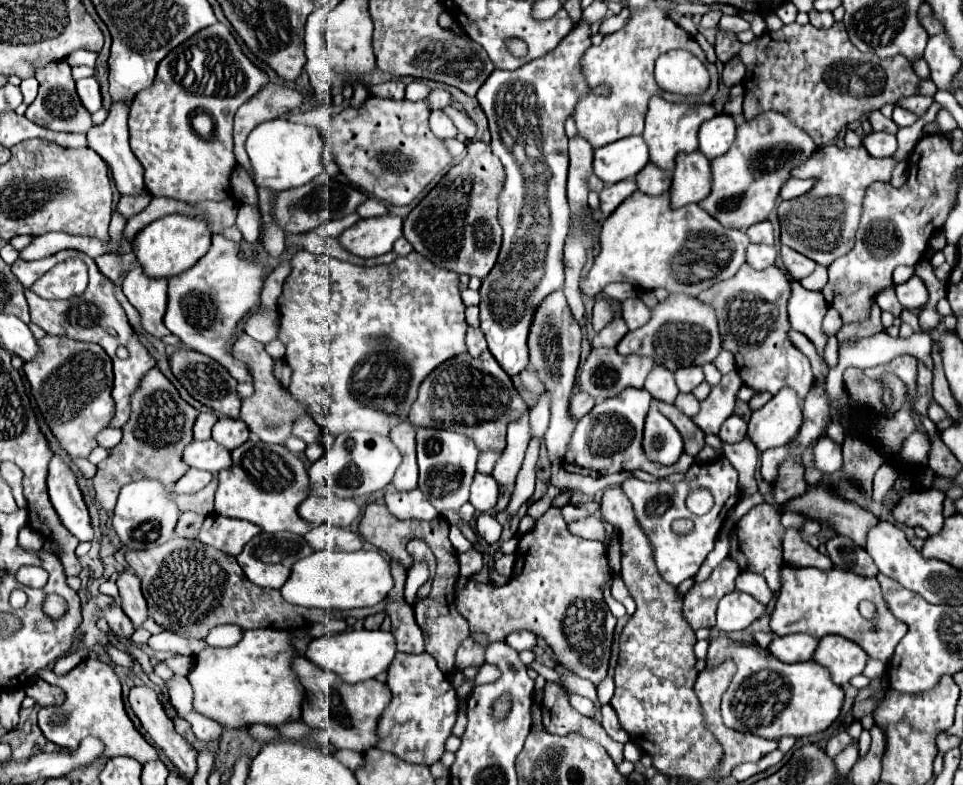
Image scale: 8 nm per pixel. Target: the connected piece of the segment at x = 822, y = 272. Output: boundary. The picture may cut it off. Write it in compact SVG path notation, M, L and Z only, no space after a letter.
M817 267L809 277L801 281L801 285L811 291L821 291L825 283L827 283L827 267Z

